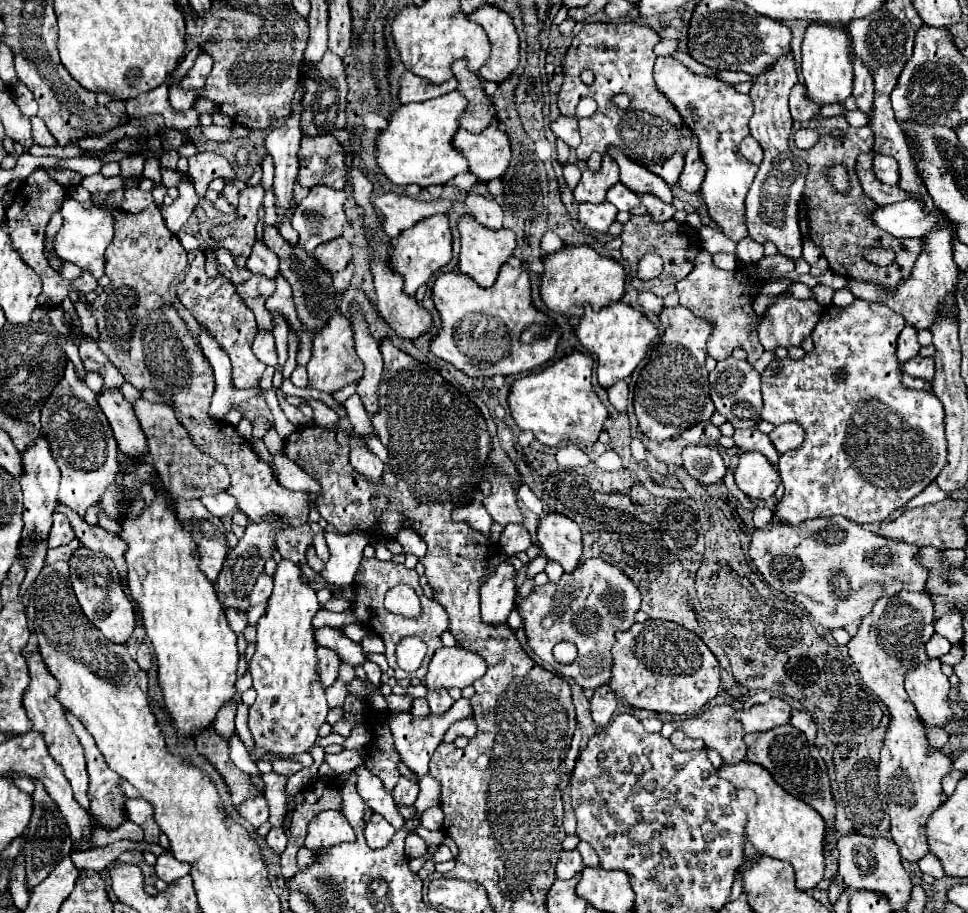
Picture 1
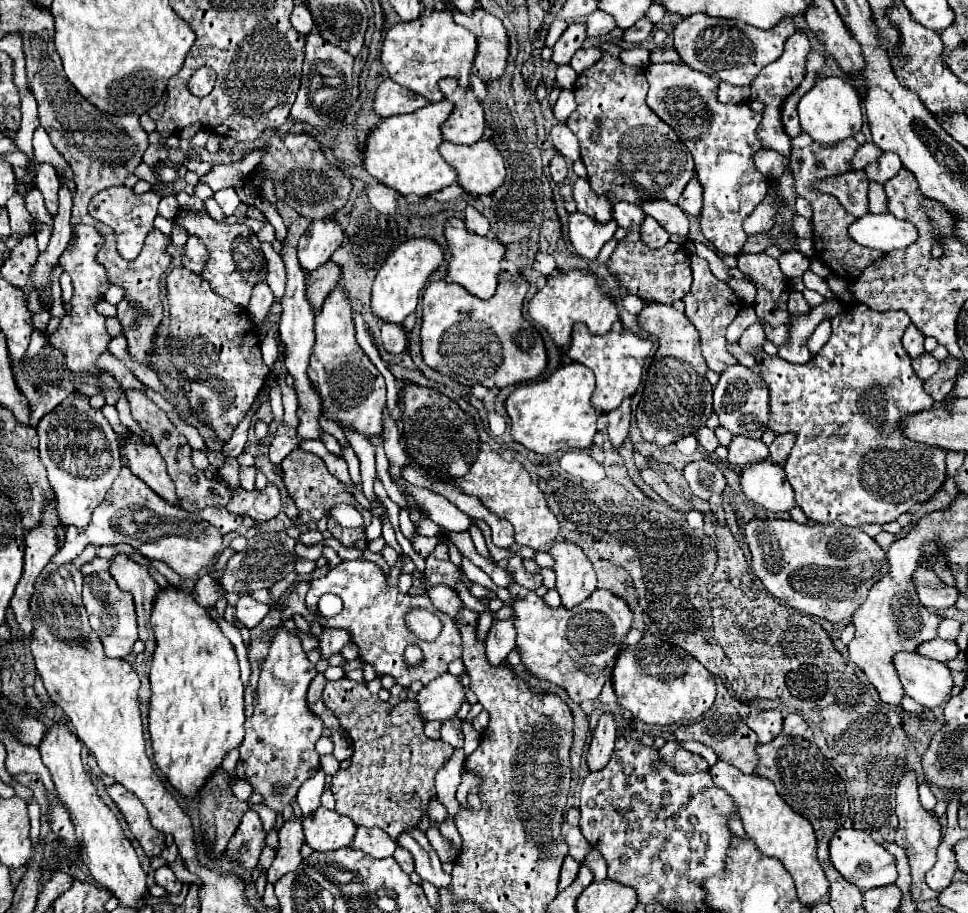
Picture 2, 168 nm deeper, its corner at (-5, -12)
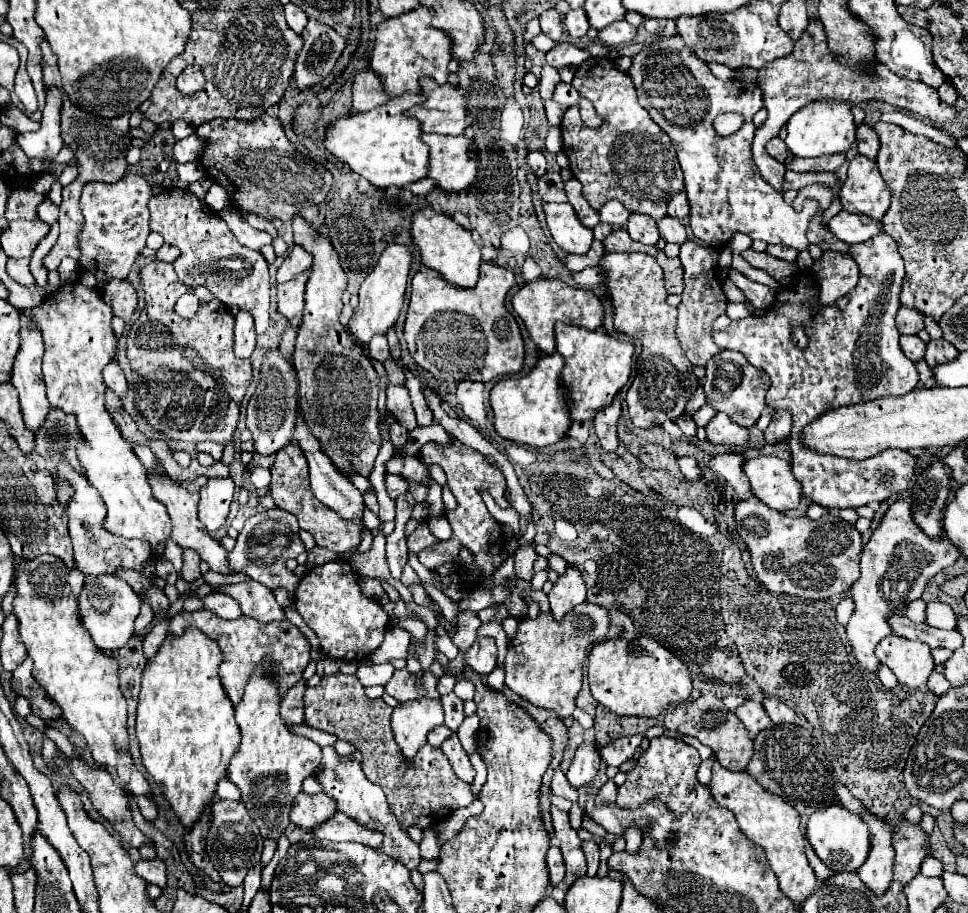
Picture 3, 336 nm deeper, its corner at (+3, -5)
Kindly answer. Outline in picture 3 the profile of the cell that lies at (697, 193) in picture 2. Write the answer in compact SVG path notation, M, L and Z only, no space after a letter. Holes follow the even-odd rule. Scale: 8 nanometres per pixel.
M683 191L681 195L675 195L669 203L669 209L667 209L667 215L669 217L677 217L677 219L683 219L689 215L689 203L687 203L687 193Z

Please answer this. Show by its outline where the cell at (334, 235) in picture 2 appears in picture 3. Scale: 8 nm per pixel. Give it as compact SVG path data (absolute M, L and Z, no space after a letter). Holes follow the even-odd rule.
M293 245L293 249L289 251L289 255L285 257L285 261L281 263L281 267L277 269L277 283L287 283L291 281L293 277L297 277L299 273L307 271L311 267L311 255L307 251L301 251L301 247Z

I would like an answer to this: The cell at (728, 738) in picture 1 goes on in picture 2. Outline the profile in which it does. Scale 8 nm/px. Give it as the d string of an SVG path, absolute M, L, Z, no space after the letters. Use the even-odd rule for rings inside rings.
M713 706L711 710L707 710L697 722L679 726L675 730L677 740L687 742L687 740L695 740L701 742L709 748L715 750L715 754L723 760L729 762L731 766L735 766L737 770L741 770L743 774L753 774L755 766L757 766L757 754L755 754L755 746L757 746L757 736L755 732L743 724L743 720L739 718L737 710L731 706Z

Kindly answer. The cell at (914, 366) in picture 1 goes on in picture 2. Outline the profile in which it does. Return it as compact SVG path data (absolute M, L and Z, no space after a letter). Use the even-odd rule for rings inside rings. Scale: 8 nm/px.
M923 354L921 358L913 360L913 370L921 380L927 380L939 370L939 362L931 354Z

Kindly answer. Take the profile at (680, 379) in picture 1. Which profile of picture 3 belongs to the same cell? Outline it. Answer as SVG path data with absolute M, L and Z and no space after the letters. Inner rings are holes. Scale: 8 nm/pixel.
M607 253L601 257L599 267L603 269L603 285L615 309L615 329L639 339L643 347L637 359L637 375L625 397L631 421L643 429L661 425L667 419L677 421L699 381L693 375L693 365L685 359L685 353L681 353L681 345L677 343L677 309L665 301L669 293L663 283L661 267L647 253Z

